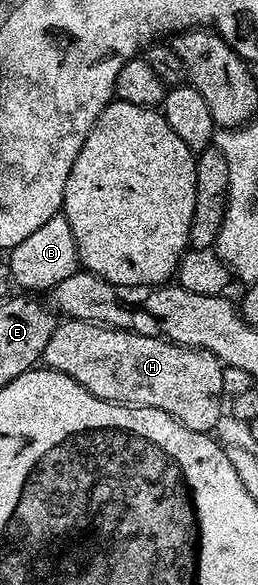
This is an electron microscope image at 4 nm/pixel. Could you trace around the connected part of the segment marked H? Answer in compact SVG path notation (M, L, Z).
M68 318L57 323L54 334L50 334L42 360L47 367L74 378L74 382L98 398L111 404L126 404L130 408L160 408L182 426L195 432L211 433L212 427L220 420L220 411L224 412L226 408L222 384L225 365L214 354L200 348L185 348L159 336L143 336L122 328L110 328L107 324L91 324Z

